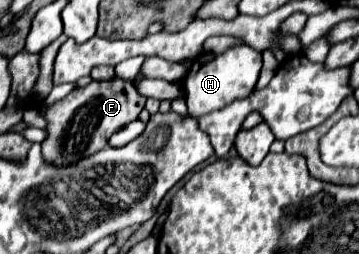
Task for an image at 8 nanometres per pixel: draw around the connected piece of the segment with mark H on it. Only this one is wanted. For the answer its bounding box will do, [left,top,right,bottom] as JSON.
[184,46,262,118]

